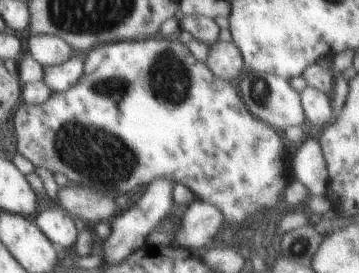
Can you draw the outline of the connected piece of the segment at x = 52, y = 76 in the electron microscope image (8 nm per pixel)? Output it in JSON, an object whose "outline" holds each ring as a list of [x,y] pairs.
{"outline":[[[76,52],[70,60],[59,65],[44,66],[42,81],[48,86],[52,93],[62,92],[75,85],[83,74],[83,63]]]}

